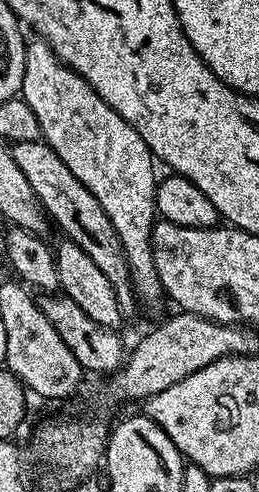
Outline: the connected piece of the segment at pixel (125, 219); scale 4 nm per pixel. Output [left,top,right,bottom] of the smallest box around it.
[21,38,165,305]

